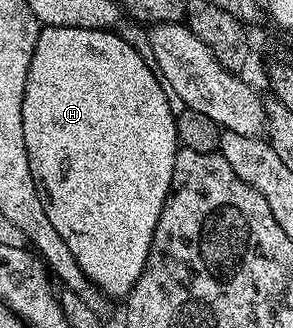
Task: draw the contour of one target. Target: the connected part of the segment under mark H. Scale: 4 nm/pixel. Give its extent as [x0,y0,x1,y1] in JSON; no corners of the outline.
[21,26,179,297]

